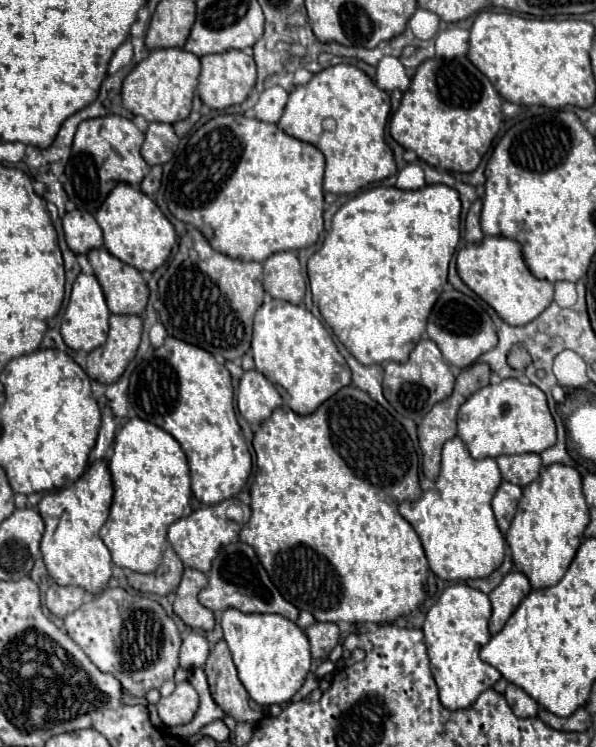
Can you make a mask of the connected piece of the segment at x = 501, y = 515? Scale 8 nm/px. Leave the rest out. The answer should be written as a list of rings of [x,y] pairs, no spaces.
[[[505,481],[499,485],[491,505],[493,505],[493,513],[495,513],[495,519],[497,519],[501,533],[509,531],[511,521],[517,513],[519,499],[521,499],[521,487],[517,487],[513,483],[505,483]]]

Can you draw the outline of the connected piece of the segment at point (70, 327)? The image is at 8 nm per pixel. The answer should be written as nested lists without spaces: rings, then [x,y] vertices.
[[[79,273],[73,283],[69,305],[67,305],[67,311],[61,321],[63,341],[67,343],[67,347],[71,347],[75,351],[89,353],[91,349],[105,343],[107,333],[109,333],[109,309],[105,303],[103,289],[101,289],[99,281],[95,279],[95,275]]]

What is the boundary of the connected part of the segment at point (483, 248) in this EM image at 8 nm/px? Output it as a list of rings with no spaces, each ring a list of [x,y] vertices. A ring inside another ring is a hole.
[[[483,237],[479,243],[467,245],[457,253],[457,273],[461,277],[461,281],[473,289],[483,301],[487,301],[497,313],[499,317],[509,323],[509,325],[525,325],[531,319],[535,319],[541,311],[545,311],[551,301],[553,301],[553,283],[549,281],[539,281],[527,267],[525,259],[523,259],[523,249],[515,239],[509,237]]]

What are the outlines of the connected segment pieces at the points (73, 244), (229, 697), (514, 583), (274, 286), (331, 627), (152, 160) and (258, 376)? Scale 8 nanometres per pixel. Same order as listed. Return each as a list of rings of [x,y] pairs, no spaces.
[[[69,211],[63,217],[63,231],[73,253],[87,253],[89,249],[103,247],[103,231],[89,211]]]
[[[219,641],[211,649],[205,663],[205,675],[215,703],[227,715],[245,723],[257,723],[261,719],[261,713],[255,713],[249,707],[249,693],[237,677],[237,669],[225,641]]]
[[[515,569],[515,571],[507,573],[505,579],[501,581],[501,585],[489,593],[489,601],[493,605],[493,615],[491,615],[491,623],[489,623],[491,635],[499,633],[505,627],[507,619],[513,615],[513,611],[527,597],[529,591],[531,591],[531,583],[529,583],[527,575]]]
[[[295,251],[273,253],[263,263],[263,287],[265,291],[289,303],[301,303],[305,295],[305,279],[301,275],[301,265]]]
[[[313,623],[305,629],[305,635],[311,643],[311,655],[315,659],[327,659],[327,655],[339,643],[339,627],[337,623]]]
[[[149,123],[145,131],[145,143],[141,147],[141,155],[149,165],[167,163],[179,145],[179,137],[169,123]]]
[[[245,371],[239,381],[237,407],[239,413],[253,425],[261,423],[271,415],[275,407],[281,407],[283,399],[277,387],[259,371]]]

